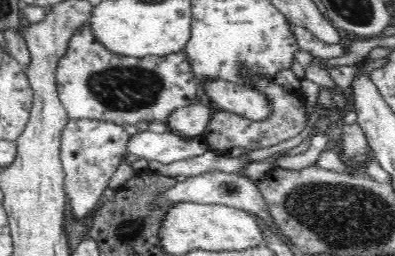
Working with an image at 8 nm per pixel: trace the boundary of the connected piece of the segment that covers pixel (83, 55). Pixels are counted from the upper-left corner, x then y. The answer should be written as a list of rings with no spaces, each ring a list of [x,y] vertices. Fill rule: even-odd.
[[[83,24],[74,32],[66,51],[55,65],[55,88],[70,118],[106,118],[122,125],[136,125],[138,121],[162,121],[167,125],[167,113],[174,106],[187,104],[201,92],[198,78],[184,52],[158,59],[154,56],[136,58],[110,53],[91,37],[89,24]]]

